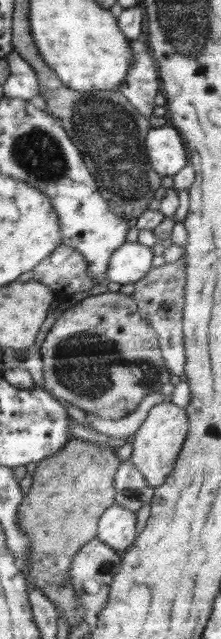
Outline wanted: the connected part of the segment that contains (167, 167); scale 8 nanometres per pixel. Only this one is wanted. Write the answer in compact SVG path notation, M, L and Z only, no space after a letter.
M172 124L150 130L146 144L149 144L153 172L170 177L188 165L186 148L180 134L176 128L172 128Z

